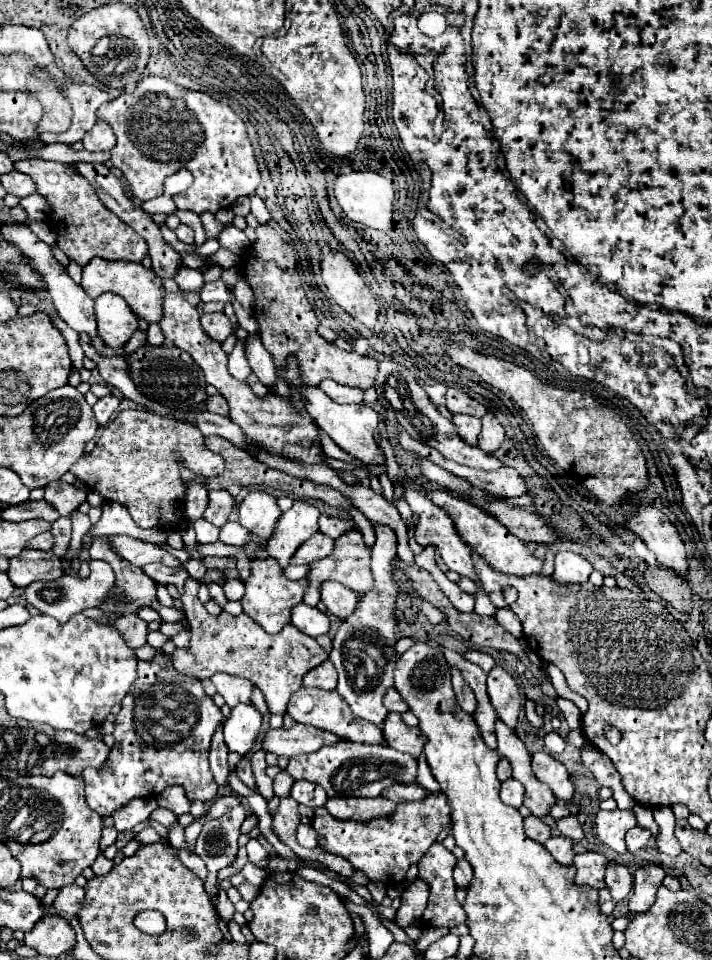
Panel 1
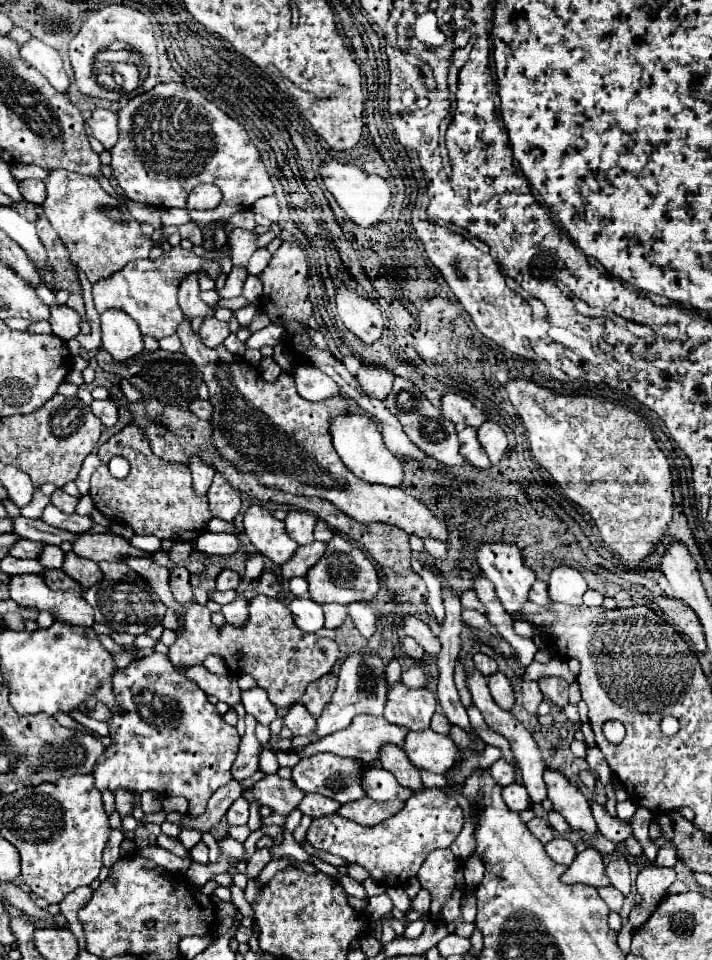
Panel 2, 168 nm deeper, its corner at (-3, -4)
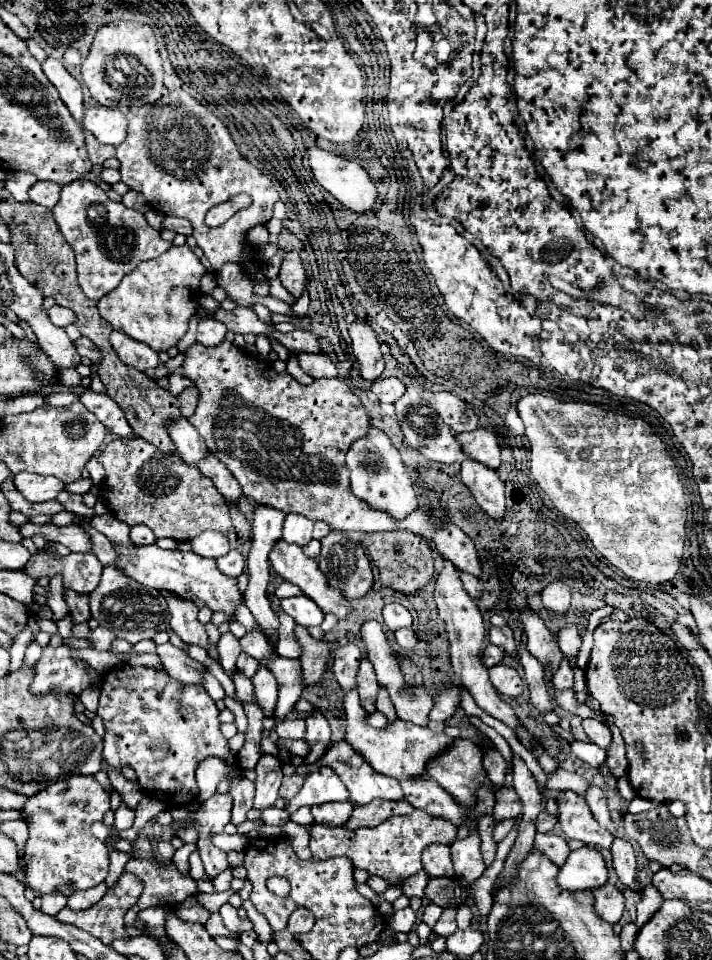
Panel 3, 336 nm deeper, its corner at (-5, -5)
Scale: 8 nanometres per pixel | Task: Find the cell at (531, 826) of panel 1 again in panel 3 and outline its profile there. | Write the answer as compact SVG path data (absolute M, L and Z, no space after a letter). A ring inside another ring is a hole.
M542 811L536 819L536 829L538 833L550 833L558 823L558 813L548 813L548 811Z

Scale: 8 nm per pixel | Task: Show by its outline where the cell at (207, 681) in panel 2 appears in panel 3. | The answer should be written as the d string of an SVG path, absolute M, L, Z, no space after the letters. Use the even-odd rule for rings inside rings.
M172 643L156 645L156 653L160 655L160 659L166 667L166 673L170 677L174 677L182 683L200 683L202 681L202 673L206 671L204 665L194 661L188 653L180 651Z

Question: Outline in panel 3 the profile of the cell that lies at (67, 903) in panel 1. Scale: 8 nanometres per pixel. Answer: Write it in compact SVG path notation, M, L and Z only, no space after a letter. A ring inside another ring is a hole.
M100 883L96 887L92 887L92 889L86 889L86 891L80 891L80 893L72 893L72 897L68 897L68 907L76 909L76 911L88 909L88 907L96 905L104 897L106 891L108 891L108 885Z

